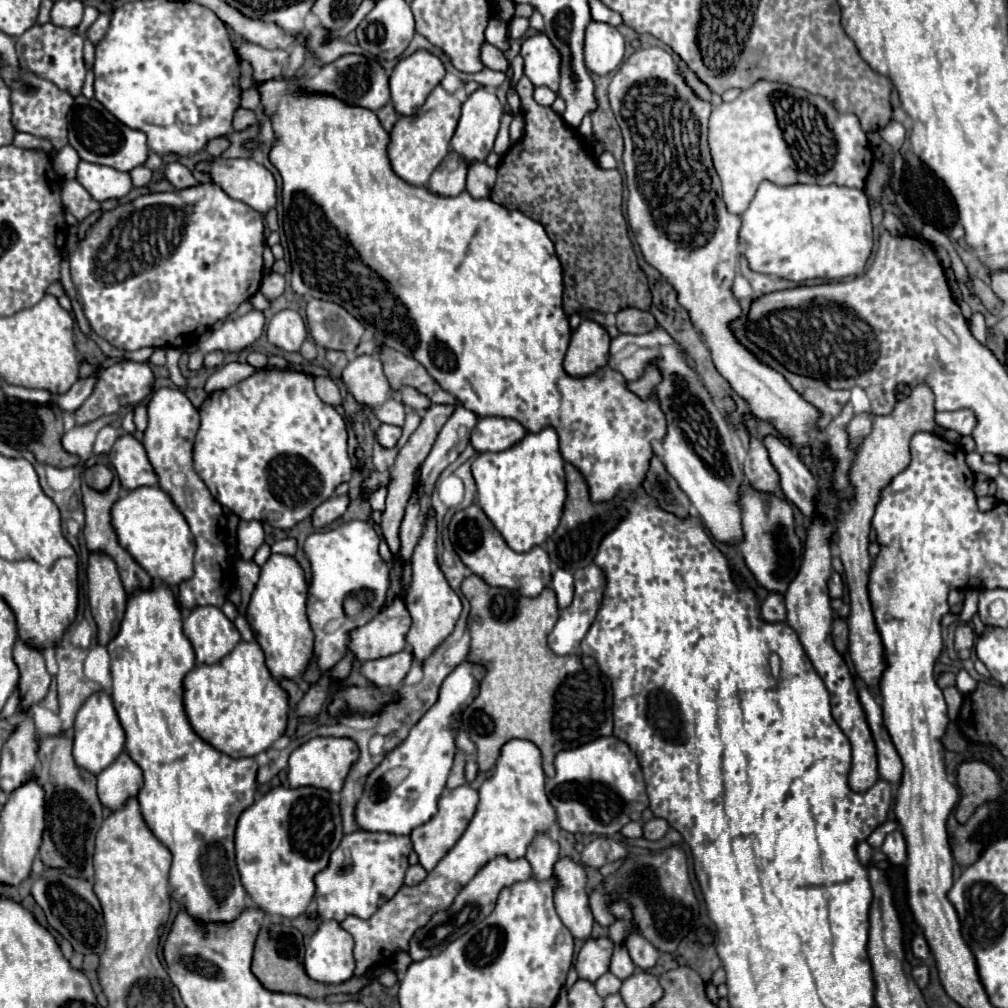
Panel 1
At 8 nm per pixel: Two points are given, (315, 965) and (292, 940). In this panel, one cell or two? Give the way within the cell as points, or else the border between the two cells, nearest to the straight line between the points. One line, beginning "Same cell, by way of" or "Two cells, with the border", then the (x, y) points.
Two cells, with the border (306, 947), (303, 965), (312, 980), (328, 984), (339, 984), (350, 980), (354, 976)

